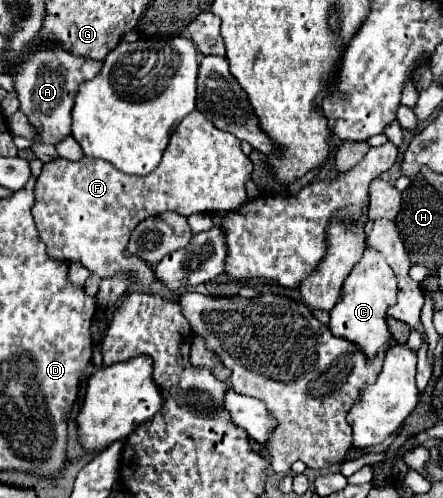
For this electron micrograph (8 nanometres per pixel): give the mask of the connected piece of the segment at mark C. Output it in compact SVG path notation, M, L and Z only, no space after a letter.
M365 248L361 262L355 264L355 268L341 286L339 302L329 312L331 332L335 336L357 342L357 346L361 344L363 352L373 358L381 350L381 346L391 346L391 334L387 330L385 316L387 316L387 306L395 302L395 294L397 294L397 278L393 270L379 252Z

